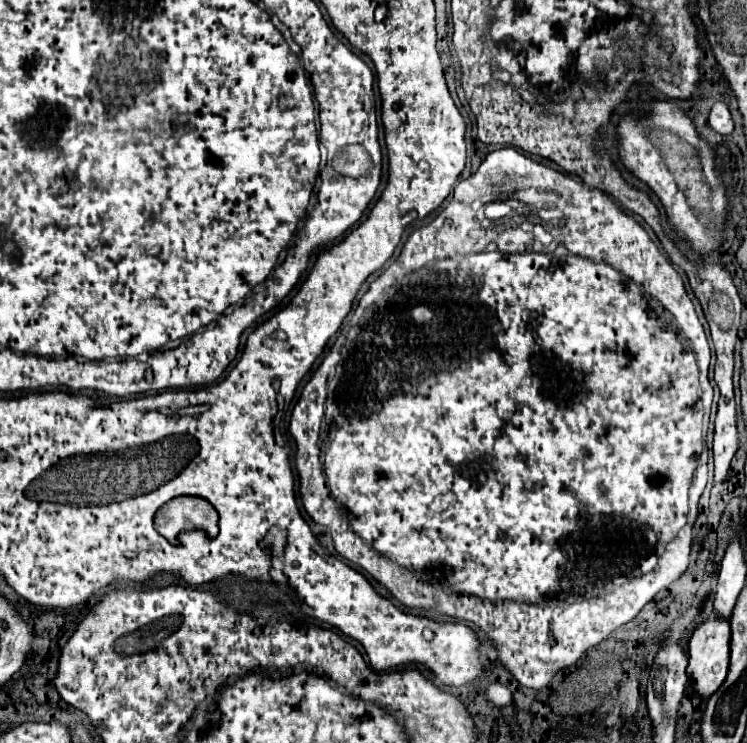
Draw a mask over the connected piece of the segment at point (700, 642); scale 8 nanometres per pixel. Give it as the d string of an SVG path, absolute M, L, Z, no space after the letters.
M714 616L712 620L704 620L702 624L696 626L690 642L688 642L688 652L690 652L690 664L688 664L688 674L692 678L692 686L700 696L710 696L714 694L720 684L726 678L728 672L728 648L730 648L730 624L728 620L722 620L722 616Z

